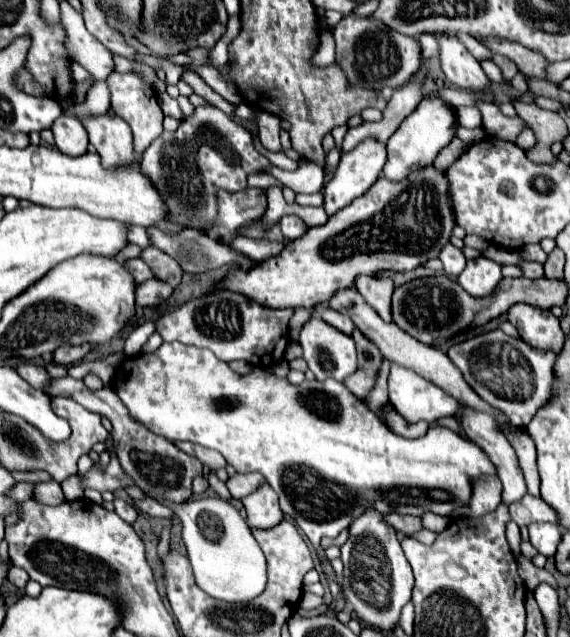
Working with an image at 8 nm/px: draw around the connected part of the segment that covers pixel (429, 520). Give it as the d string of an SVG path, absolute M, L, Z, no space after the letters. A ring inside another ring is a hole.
M425 512L425 514L421 514L421 524L423 524L423 528L439 534L439 532L443 532L443 528L447 528L447 518L433 514L433 512Z

